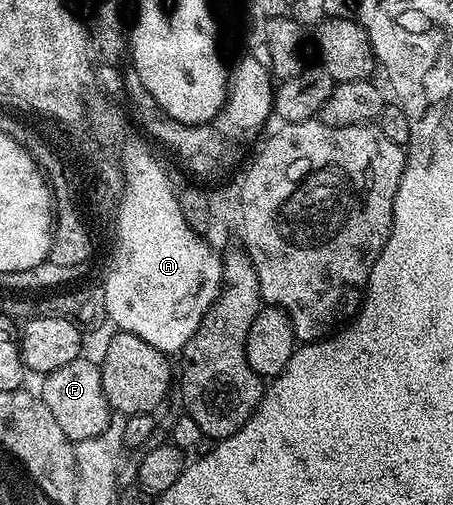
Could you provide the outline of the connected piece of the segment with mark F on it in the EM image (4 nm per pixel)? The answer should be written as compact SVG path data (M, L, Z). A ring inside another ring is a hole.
M80 355L77 359L65 363L65 367L59 367L57 371L46 374L42 381L41 399L45 407L53 411L53 419L57 419L61 431L65 431L72 443L99 437L106 431L113 410L107 402L107 391L103 388L102 368L94 360Z

